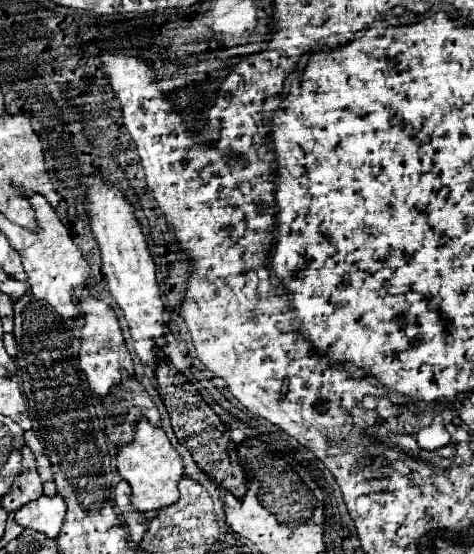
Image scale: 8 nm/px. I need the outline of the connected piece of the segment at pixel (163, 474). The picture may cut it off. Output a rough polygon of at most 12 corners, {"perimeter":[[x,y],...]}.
{"perimeter":[[145,417],[117,471],[141,513],[179,499],[183,461]]}

